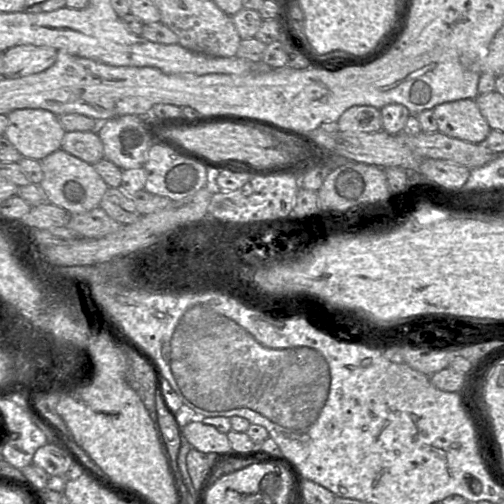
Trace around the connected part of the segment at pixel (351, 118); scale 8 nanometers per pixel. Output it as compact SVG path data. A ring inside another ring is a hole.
M353 106L337 121L340 131L373 133L382 130L380 109L373 106Z

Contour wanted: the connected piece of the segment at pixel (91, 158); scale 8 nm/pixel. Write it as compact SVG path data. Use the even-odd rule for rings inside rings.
M94 131L65 132L61 149L89 164L104 158L103 144Z

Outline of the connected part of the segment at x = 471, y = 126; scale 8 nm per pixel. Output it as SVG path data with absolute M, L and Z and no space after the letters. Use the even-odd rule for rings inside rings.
M475 99L445 102L433 108L438 131L452 138L479 144L491 131Z

